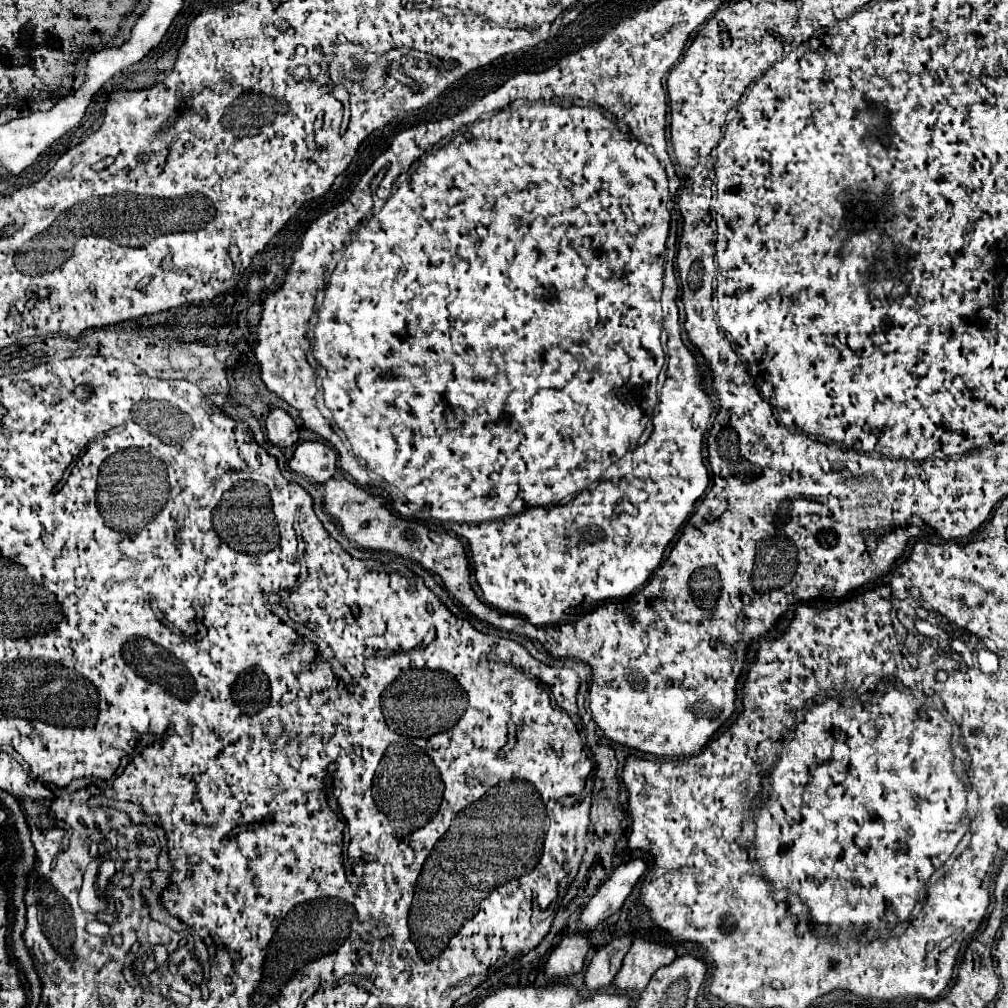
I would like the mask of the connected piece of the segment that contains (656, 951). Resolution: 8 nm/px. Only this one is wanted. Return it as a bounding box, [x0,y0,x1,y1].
[615,937,675,991]

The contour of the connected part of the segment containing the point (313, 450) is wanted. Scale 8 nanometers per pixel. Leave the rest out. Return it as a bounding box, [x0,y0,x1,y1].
[289,443,337,483]

